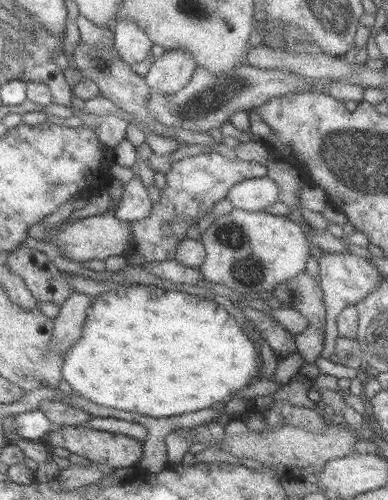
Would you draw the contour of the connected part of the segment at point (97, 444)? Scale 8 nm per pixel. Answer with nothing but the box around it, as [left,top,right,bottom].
[42,425,144,468]

